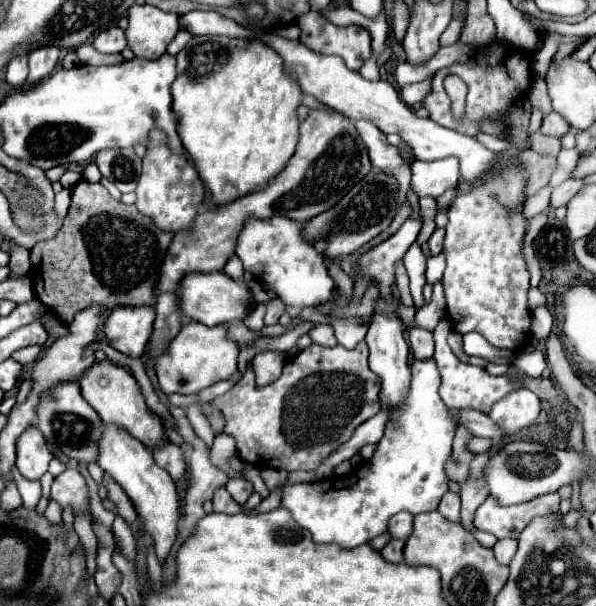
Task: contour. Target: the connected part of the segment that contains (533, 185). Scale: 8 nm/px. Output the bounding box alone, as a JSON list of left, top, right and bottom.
[520,149,556,199]

